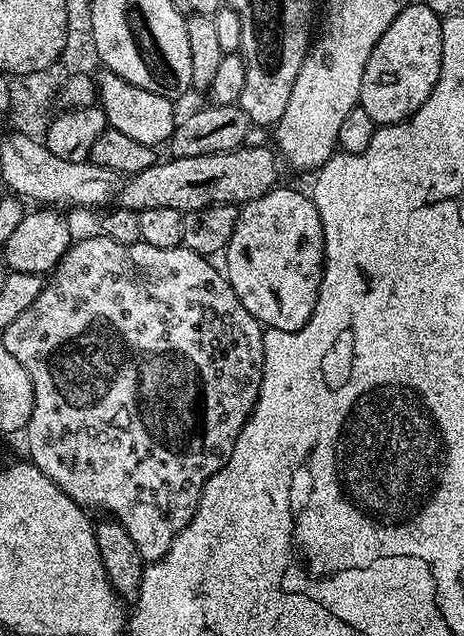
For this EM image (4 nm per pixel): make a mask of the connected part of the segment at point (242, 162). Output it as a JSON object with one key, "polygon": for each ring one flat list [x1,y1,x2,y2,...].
{"polygon":[[245,145,236,148,234,151,223,151,213,155,182,157,181,159,172,157,169,158,169,163,158,161,154,165,150,165,150,169,142,169,142,173,131,176,121,186,118,192,119,202,132,211,142,212,146,209,166,209,169,207,170,209,178,209,181,213,201,211,219,203,234,203,237,205,249,203,258,197,262,197,266,192,277,186,279,179,276,178,280,175,282,163,277,152,271,146,268,147]]}

